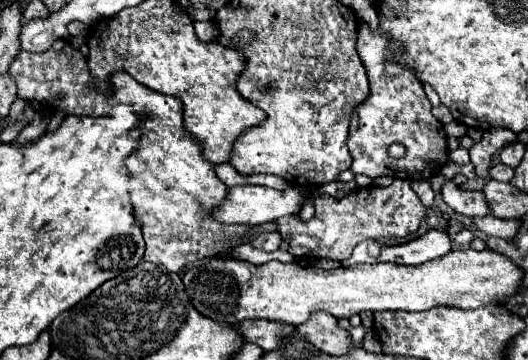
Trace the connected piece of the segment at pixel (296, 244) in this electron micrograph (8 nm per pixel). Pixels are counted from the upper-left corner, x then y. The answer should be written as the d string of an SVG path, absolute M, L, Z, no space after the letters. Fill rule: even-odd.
M395 179L389 187L365 187L357 189L343 199L335 199L329 195L319 195L315 199L315 215L309 221L299 221L299 217L281 217L279 233L281 237L289 237L289 253L295 257L311 257L311 259L335 259L343 261L355 249L355 245L363 239L387 241L401 239L413 235L427 207L421 203L417 193L411 189L407 179Z

